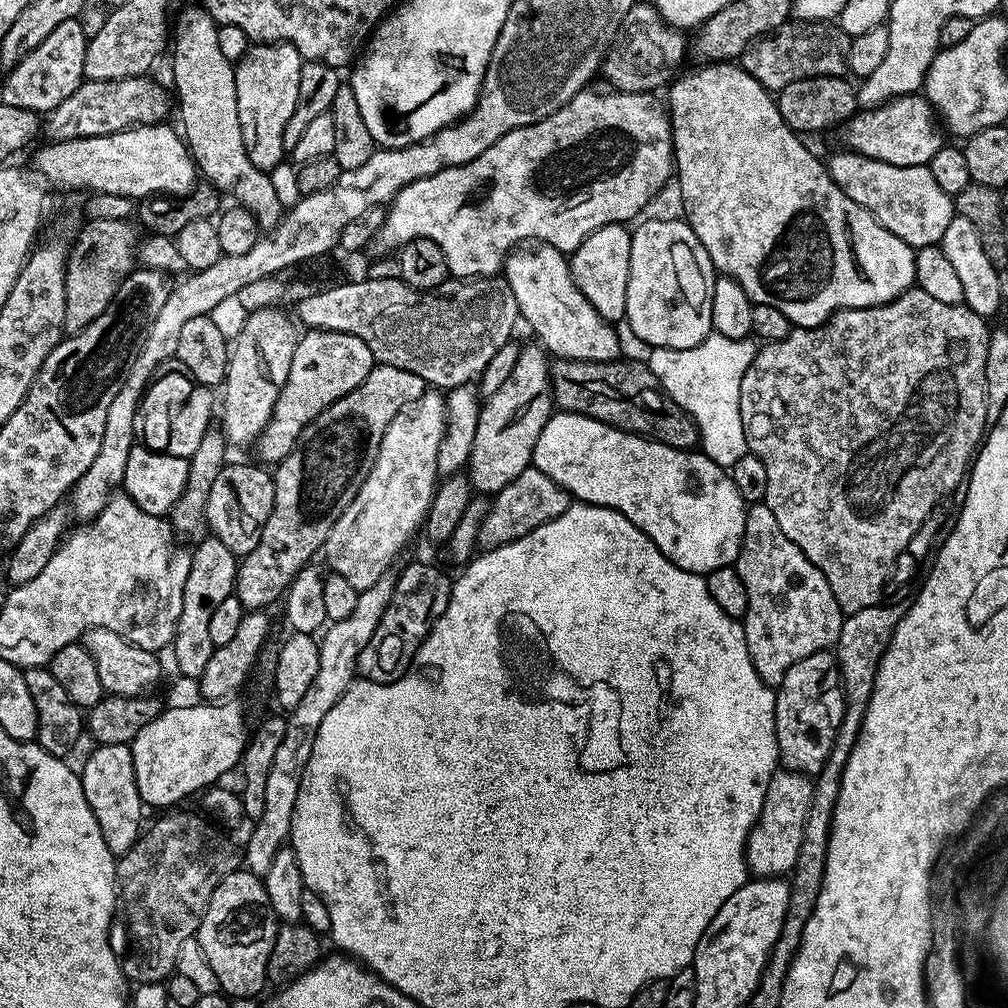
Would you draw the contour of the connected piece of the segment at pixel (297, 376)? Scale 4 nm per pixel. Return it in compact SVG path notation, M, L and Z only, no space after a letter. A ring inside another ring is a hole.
M334 330L305 331L297 339L294 358L290 362L290 374L286 374L278 402L274 402L270 422L266 422L254 445L254 451L262 458L260 460L268 466L275 466L284 460L286 454L294 450L304 427L334 402L338 402L338 398L359 388L373 366L370 346L366 346L362 338Z

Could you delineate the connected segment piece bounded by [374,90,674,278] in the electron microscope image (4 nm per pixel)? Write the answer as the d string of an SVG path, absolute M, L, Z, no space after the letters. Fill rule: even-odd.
M619 90L592 91L580 92L569 104L562 106L562 110L550 114L550 118L542 118L542 122L522 126L518 130L510 130L510 134L498 138L498 142L494 142L494 146L490 146L490 150L478 154L478 158L474 158L474 162L466 162L462 166L438 170L438 174L430 174L426 178L418 178L418 182L410 182L410 186L401 190L387 205L384 213L384 225L378 230L374 241L375 247L399 250L415 236L430 238L432 242L438 242L442 254L446 254L448 271L453 277L475 278L497 275L503 269L504 262L508 259L508 253L525 242L543 242L554 246L559 252L571 254L594 230L607 224L624 224L632 219L635 221L641 215L639 212L663 190L664 183L673 179L672 121L669 120L667 107L662 103L661 97L659 100L659 95L651 92L621 92Z

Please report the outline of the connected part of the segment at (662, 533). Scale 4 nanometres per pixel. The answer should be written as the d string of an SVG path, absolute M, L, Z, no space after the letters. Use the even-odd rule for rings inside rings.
M557 411L538 434L532 464L581 504L597 504L620 512L642 530L682 570L707 574L735 565L746 526L746 505L731 475L700 450L666 446L660 440L635 436L589 416Z

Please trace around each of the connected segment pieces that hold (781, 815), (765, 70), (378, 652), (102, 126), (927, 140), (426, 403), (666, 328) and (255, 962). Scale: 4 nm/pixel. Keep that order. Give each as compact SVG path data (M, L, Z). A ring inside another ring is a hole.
M778 770L770 778L760 816L750 830L748 845L744 848L748 870L753 877L784 878L791 873L798 858L798 846L802 846L802 830L806 826L806 814L810 810L813 783L813 777L787 770Z
M789 19L767 36L751 44L742 57L744 67L757 82L776 94L790 86L790 82L811 76L844 76L848 72L848 59L852 37L840 29L839 23L826 20Z
M408 564L401 572L398 572L394 594L386 606L386 614L382 614L382 622L378 622L378 630L374 630L370 642L366 642L366 646L362 646L362 654L358 654L357 673L363 679L373 680L379 684L389 684L402 678L408 671L408 667L412 665L416 651L420 649L422 642L427 638L428 631L438 618L442 618L442 610L446 610L446 606L450 602L452 586L453 581L450 576L448 580L447 574L432 564Z
M147 75L131 76L110 82L85 80L54 109L47 113L42 120L42 132L49 141L73 140L81 136L101 136L114 134L141 124L159 124L167 121L168 117L168 92L160 84L148 80Z
M923 94L895 96L879 104L877 108L857 111L842 126L840 140L849 152L857 152L878 162L890 162L890 166L927 166L946 147L946 129L936 109Z
M425 390L413 404L405 406L386 426L386 434L382 434L382 442L378 454L374 458L374 466L362 482L358 494L346 506L346 510L334 522L330 534L326 538L322 552L328 555L328 568L342 574L342 578L350 581L350 586L360 593L365 592L378 578L389 575L392 563L400 556L400 551L412 540L415 532L421 531L424 519L428 517L430 502L436 493L438 483L438 446L442 446L444 437L444 396L436 390Z
M683 219L644 220L631 229L630 270L626 282L626 324L649 349L686 350L713 335L712 303L718 275L706 246Z
M237 870L226 874L222 882L218 882L218 890L210 894L210 902L206 906L206 914L200 923L195 938L201 944L202 954L214 970L219 984L219 991L229 998L235 996L256 996L268 984L268 963L270 950L274 950L274 938L278 921L274 910L270 906L270 898L264 889L261 877L247 870Z

